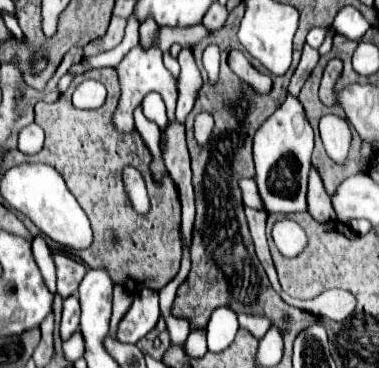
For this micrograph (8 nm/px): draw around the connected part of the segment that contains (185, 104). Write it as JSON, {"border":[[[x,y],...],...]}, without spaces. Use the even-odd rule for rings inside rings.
{"border":[[[181,51],[181,77],[179,77],[179,99],[177,99],[177,111],[175,111],[175,121],[185,123],[185,117],[191,113],[197,89],[201,87],[201,75],[199,69],[193,61],[191,51]]]}

